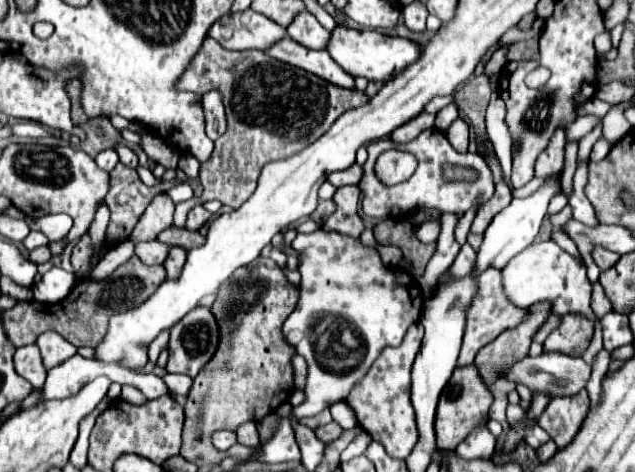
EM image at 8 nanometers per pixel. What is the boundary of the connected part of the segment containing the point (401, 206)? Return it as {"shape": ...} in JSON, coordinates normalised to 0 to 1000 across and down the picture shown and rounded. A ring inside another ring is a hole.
{"shape":[[[669,273],[663,278],[650,299],[644,303],[635,303],[635,307],[625,307],[619,303],[616,294],[597,294],[597,299],[587,299],[584,307],[578,307],[578,320],[581,320],[581,337],[575,341],[572,350],[572,379],[565,383],[565,400],[572,409],[572,451],[587,460],[587,464],[609,464],[609,460],[628,460],[628,456],[638,456],[644,451],[647,443],[663,443],[663,439],[685,439],[698,451],[720,451],[720,456],[729,456],[754,413],[761,413],[757,430],[764,430],[773,413],[776,413],[776,371],[764,345],[764,337],[754,328],[754,324],[720,324],[710,303],[704,299],[704,290],[688,278],[688,273]],[[609,316],[631,316],[631,320],[644,320],[657,333],[660,350],[654,358],[654,367],[628,388],[628,392],[619,392],[619,396],[609,396],[603,392],[594,375],[591,375],[591,362],[587,362],[587,350],[594,341],[594,333],[609,320]],[[710,345],[710,350],[723,350],[723,354],[735,354],[735,358],[745,358],[751,362],[751,383],[701,383],[698,375],[698,354]]]}

